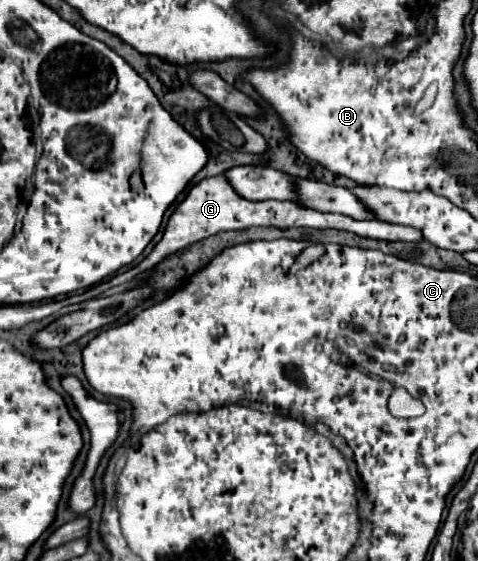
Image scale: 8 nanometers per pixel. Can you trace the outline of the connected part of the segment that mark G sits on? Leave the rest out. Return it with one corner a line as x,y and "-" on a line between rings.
217,175
217,177
207,177
207,179
201,179
199,183
195,183
191,189
189,189
189,193
185,195
185,199
177,205
177,209
173,211
173,215
169,217
169,221
167,221
167,227
165,227
165,233
163,233
163,239
153,247
153,251
149,253
149,257
145,257
139,264
130,268
125,273
117,274
111,277
110,279
104,280
100,282
100,287
93,288
102,288
102,293
107,289
122,285
126,282
131,281
133,278
142,274
143,271
147,271
147,269
151,269
155,263
159,263
163,257
167,257
167,255
171,255
171,253
175,253
175,251
179,251
179,249
183,249
183,247
187,247
187,245
191,245
191,243
195,243
195,241
201,241
201,239
205,239
205,237
209,237
209,235
215,235
215,233
221,233
221,231
241,231
241,229
249,229
249,227
279,227
279,229
287,229
287,227
313,227
313,229
343,229
343,231
351,231
351,233
355,233
355,235
361,235
361,237
369,237
369,239
385,239
385,241
423,241
421,239
421,235
417,235
417,231
413,231
413,227
397,227
397,225
393,225
393,223
381,223
381,221
357,221
357,219
353,219
353,217
347,217
347,215
337,215
337,213
323,213
323,211
313,211
313,209
309,209
309,207
299,207
297,203
293,203
293,201
273,201
273,199
269,199
269,201
247,201
247,199
241,199
235,191
233,191
233,187
229,187
229,183
225,183
225,177
223,175

